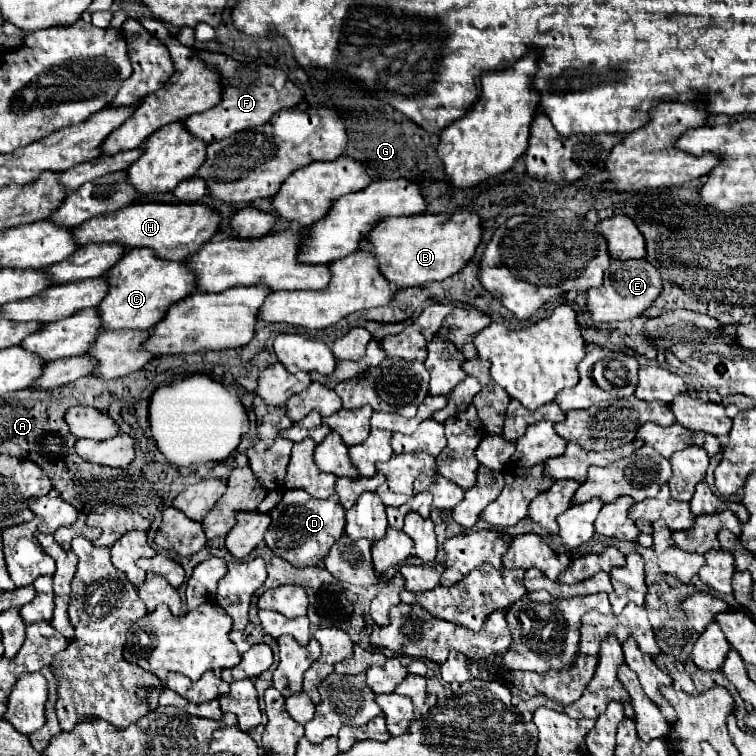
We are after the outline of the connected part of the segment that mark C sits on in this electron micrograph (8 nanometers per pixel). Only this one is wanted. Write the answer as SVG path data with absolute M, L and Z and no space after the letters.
M128 250L106 274L108 292L98 304L102 330L150 330L168 306L194 292L194 276L182 262L160 262L152 250Z

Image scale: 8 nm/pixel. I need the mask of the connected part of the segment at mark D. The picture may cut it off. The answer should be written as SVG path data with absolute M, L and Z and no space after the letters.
M286 490L282 502L268 512L272 518L270 530L266 532L264 540L266 546L282 560L290 562L294 568L318 566L330 546L344 534L344 508L338 498L312 498L306 490Z

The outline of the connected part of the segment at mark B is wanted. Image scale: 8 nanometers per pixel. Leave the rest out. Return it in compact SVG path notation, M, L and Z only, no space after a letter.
M472 212L394 216L378 222L362 240L360 250L372 254L378 260L380 272L390 284L396 284L396 288L410 288L444 280L460 272L474 256L480 234L480 218Z

